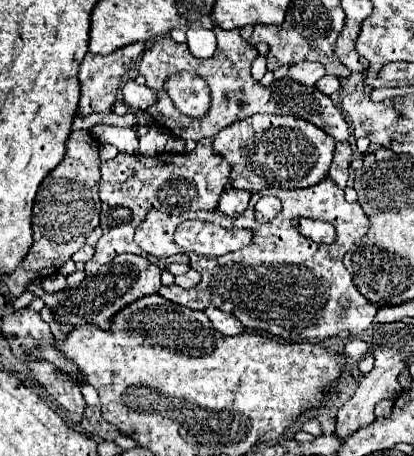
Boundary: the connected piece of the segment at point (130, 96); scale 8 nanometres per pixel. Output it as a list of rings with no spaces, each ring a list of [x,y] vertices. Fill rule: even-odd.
[[[134,80],[126,82],[126,86],[122,88],[122,96],[136,110],[146,110],[156,102],[156,92],[152,88],[148,90],[148,86],[138,86]],[[148,92],[150,92],[150,102],[148,102]]]

